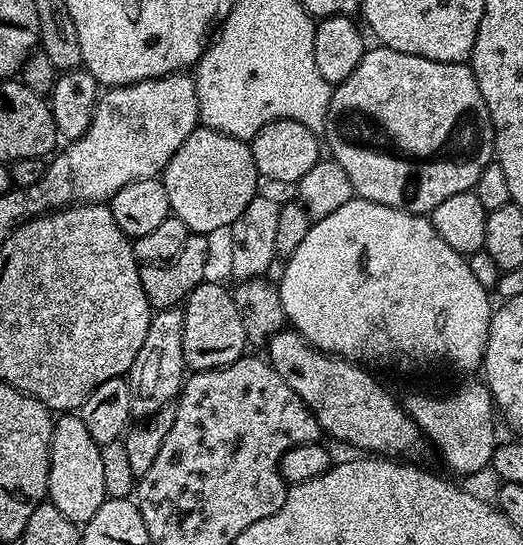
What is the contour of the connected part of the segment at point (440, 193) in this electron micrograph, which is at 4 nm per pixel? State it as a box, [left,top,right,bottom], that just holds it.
[324,45,495,216]

